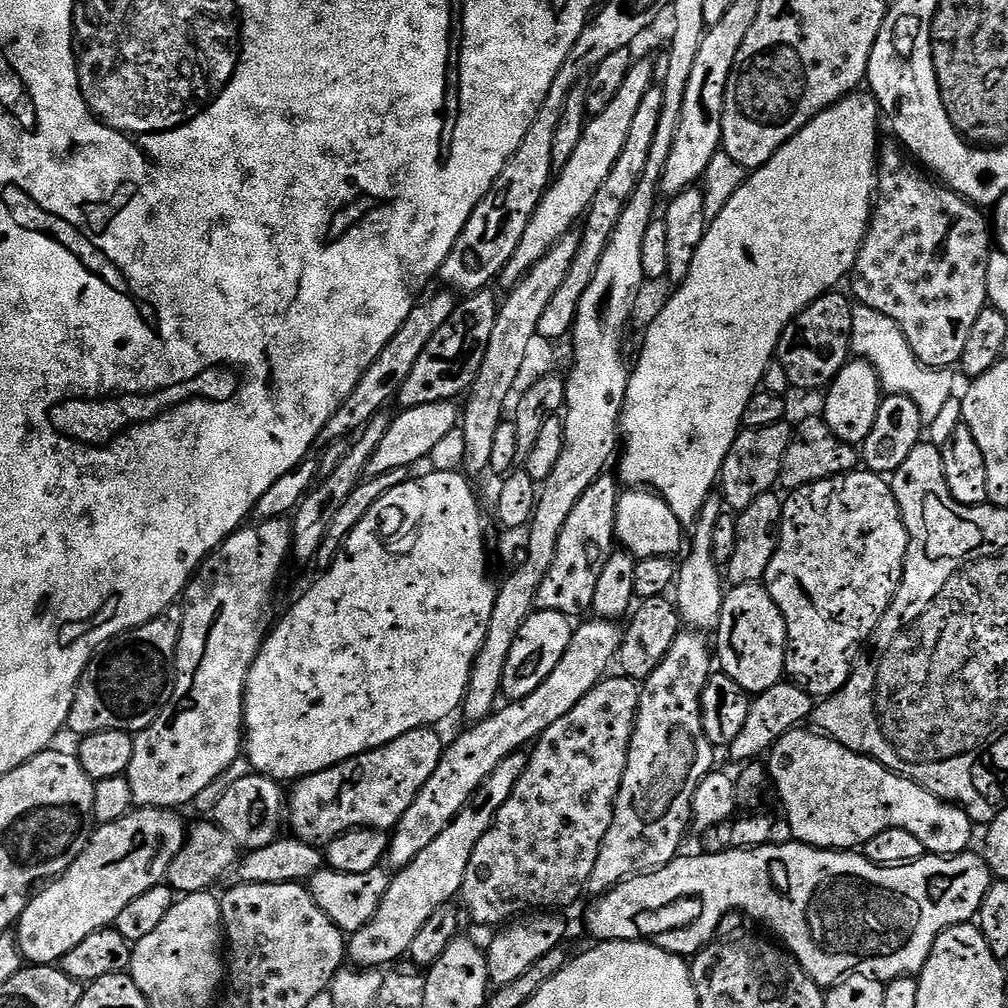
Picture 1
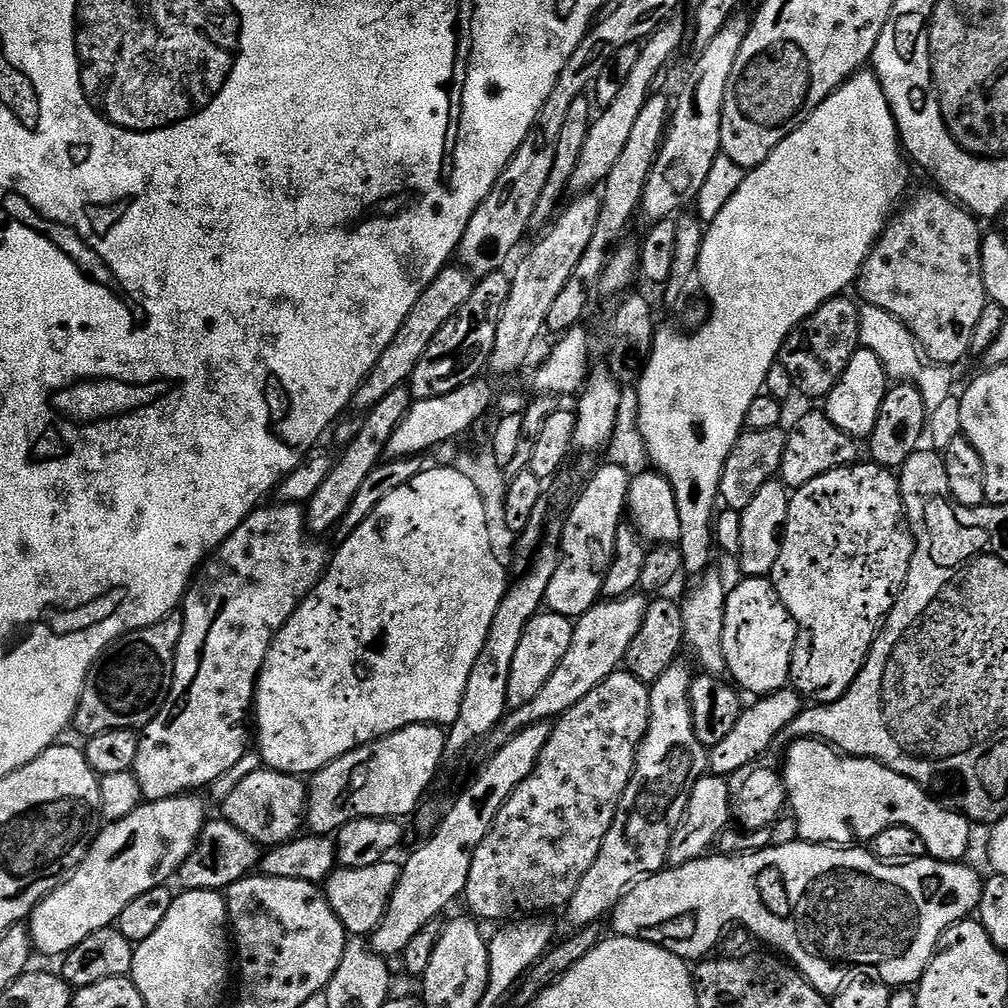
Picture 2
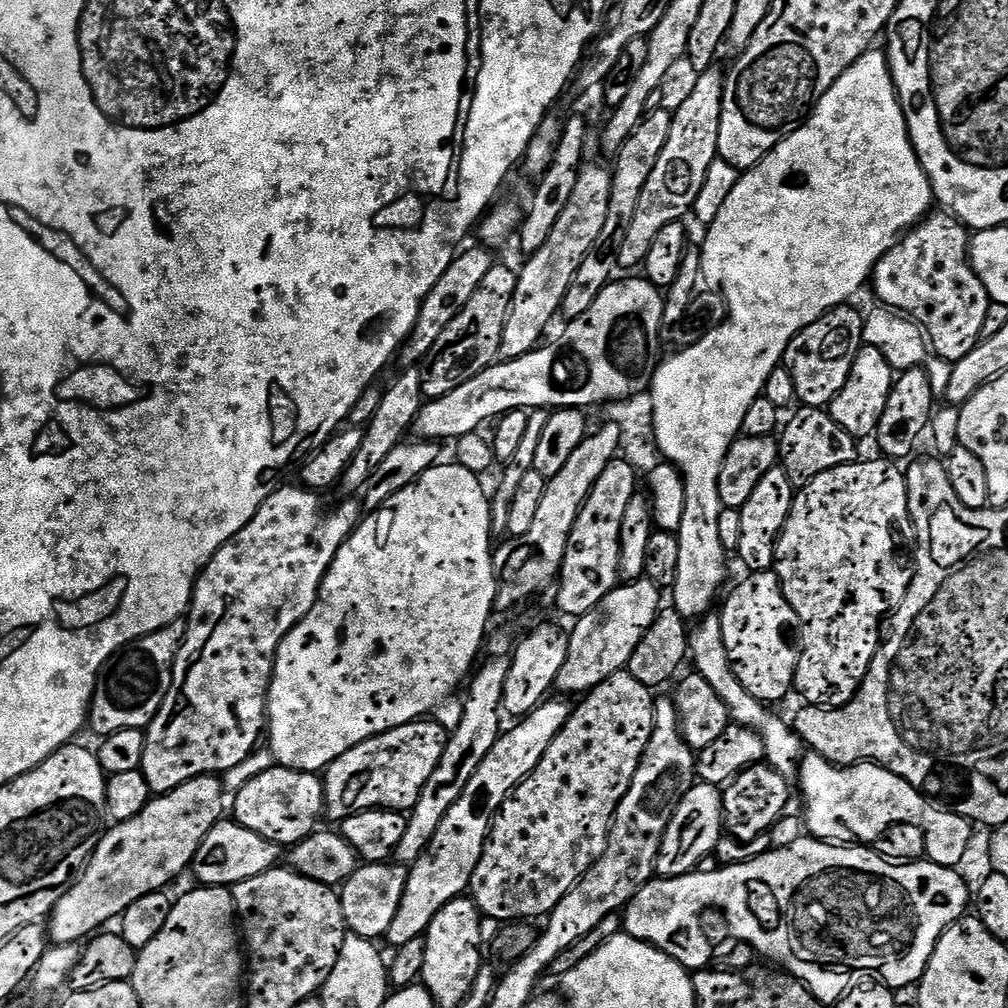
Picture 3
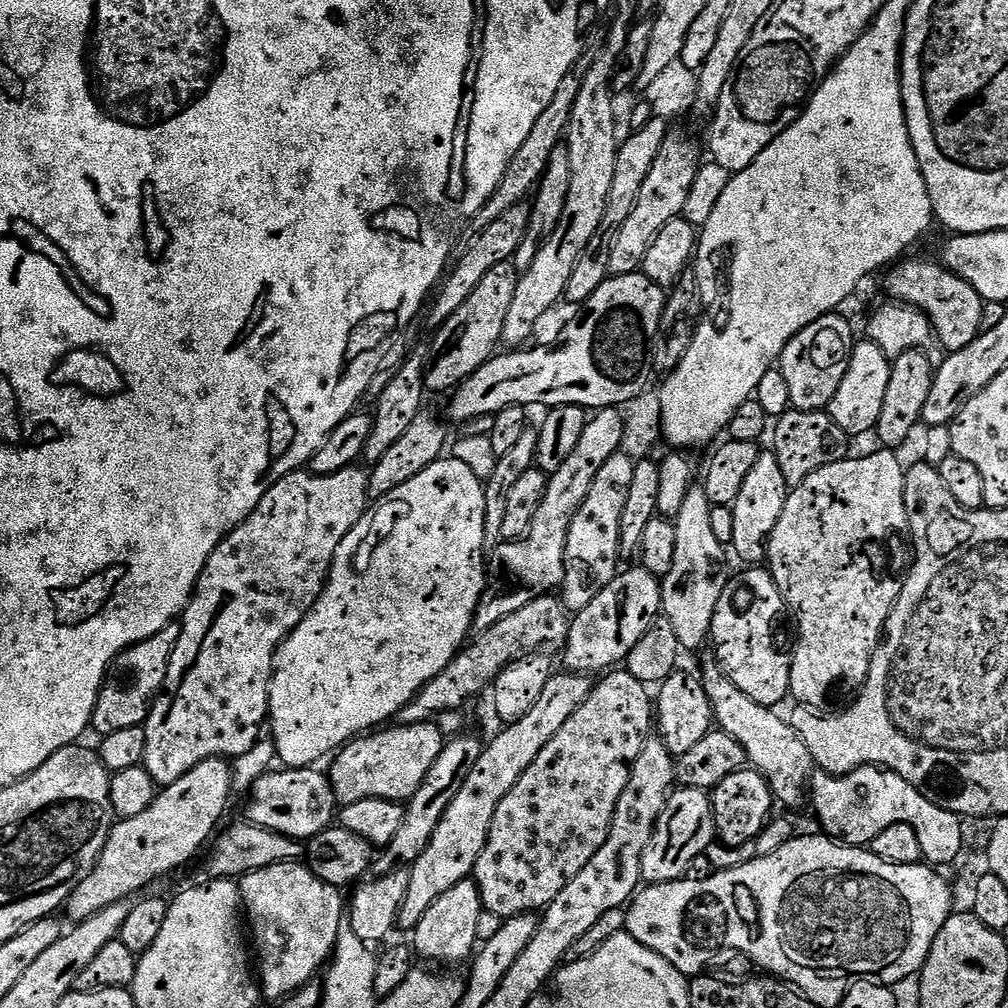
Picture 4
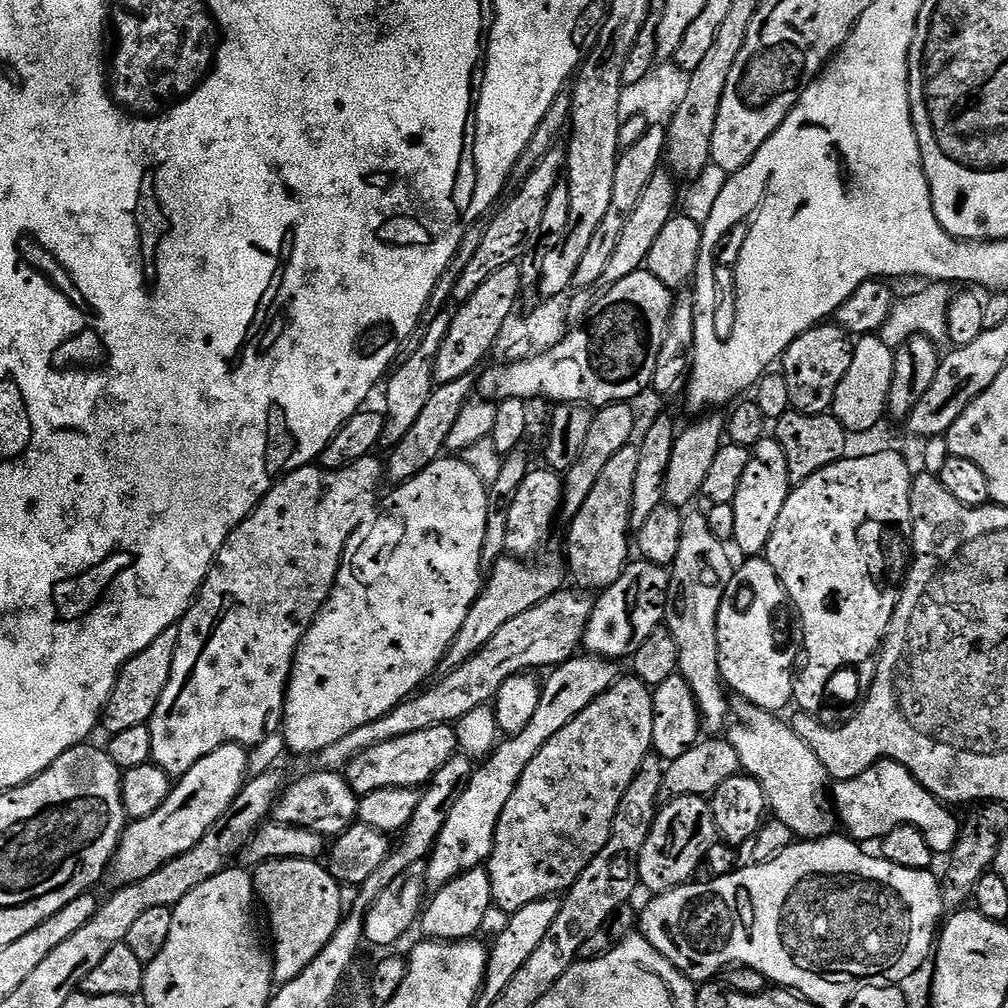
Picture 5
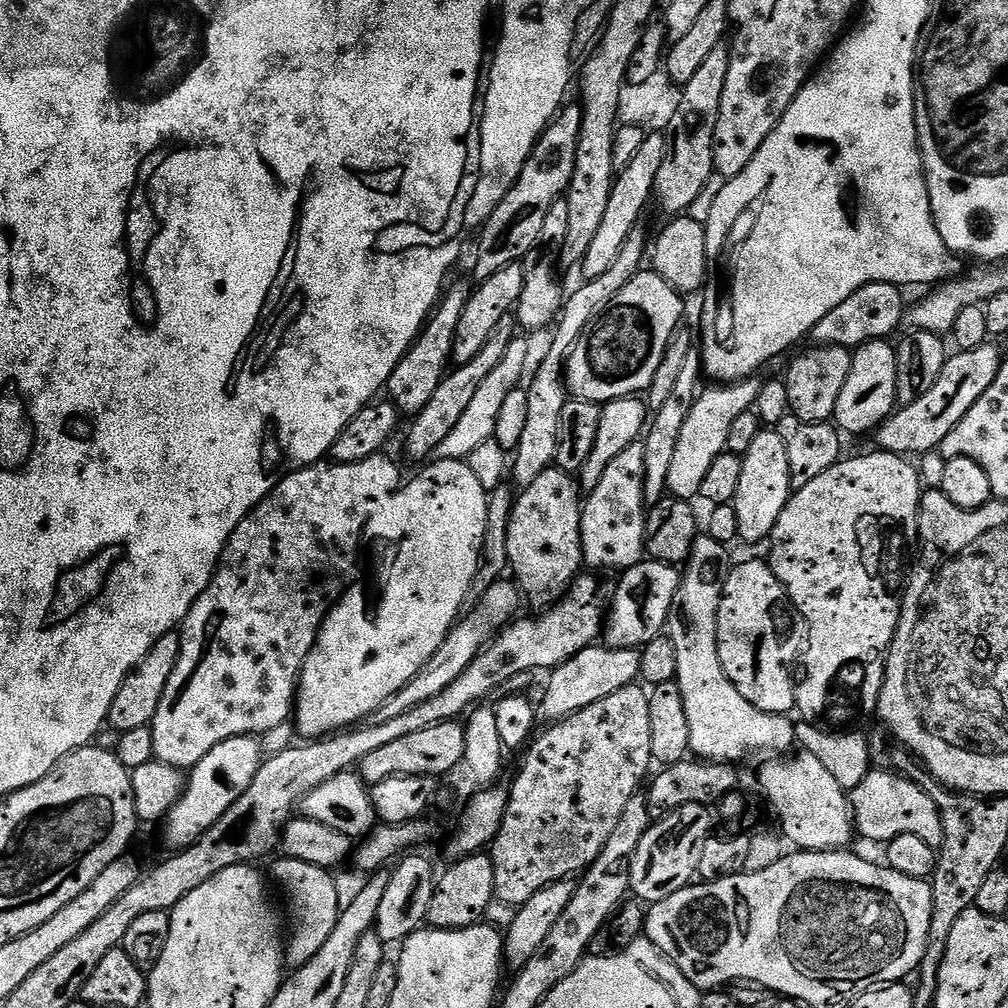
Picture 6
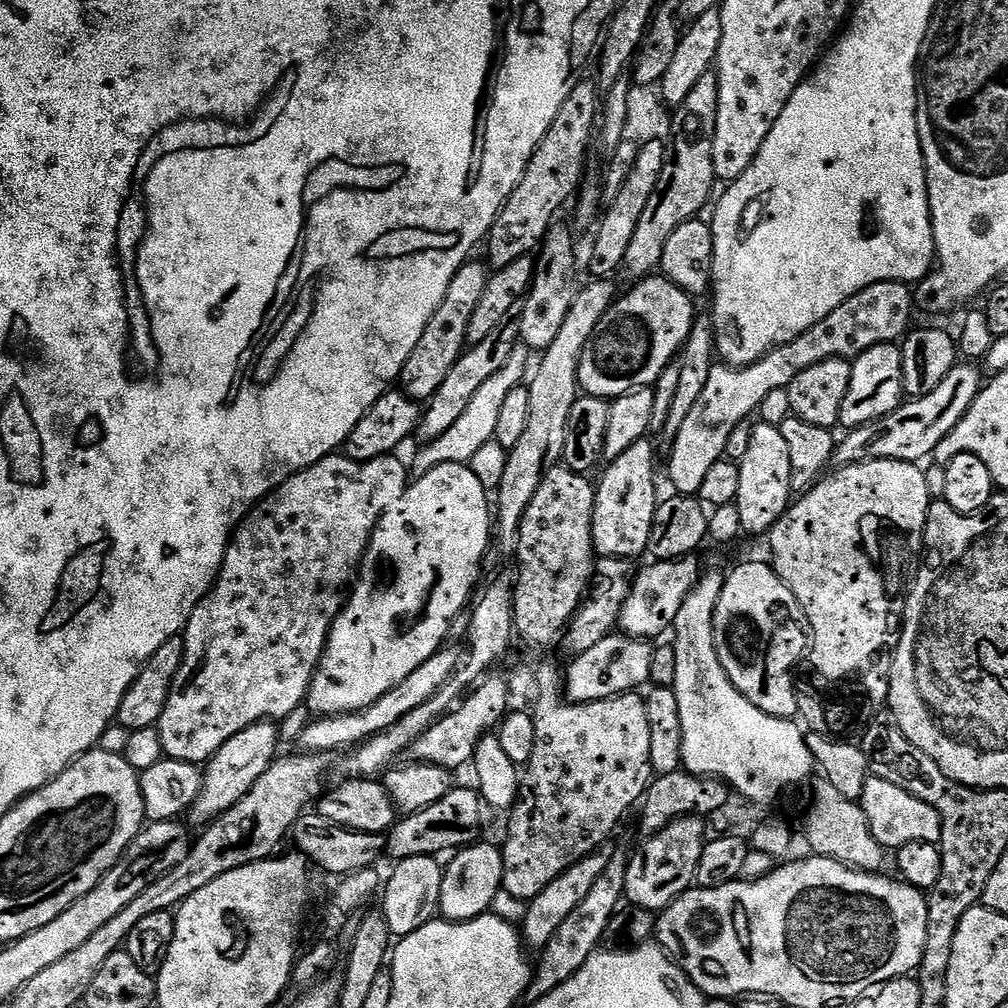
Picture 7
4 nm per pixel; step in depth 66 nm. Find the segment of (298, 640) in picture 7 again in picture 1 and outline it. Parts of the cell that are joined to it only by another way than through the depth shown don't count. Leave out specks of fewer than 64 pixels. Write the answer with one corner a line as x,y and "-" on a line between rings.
287,519
252,522
237,528
189,580
182,600
184,621
176,651
176,682
172,686
172,697
150,727
135,733
132,742
134,754
126,775
133,805
140,808
183,809
183,804
195,802
202,789
214,782
214,778
218,778
230,762
241,759
246,744
246,682
250,666
264,645
264,637
273,623
272,595
276,592
284,563
289,563
291,550
292,526

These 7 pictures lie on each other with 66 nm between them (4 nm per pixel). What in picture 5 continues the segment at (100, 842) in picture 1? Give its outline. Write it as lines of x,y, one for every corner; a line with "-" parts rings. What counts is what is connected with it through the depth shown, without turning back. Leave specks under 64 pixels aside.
227,744
206,754
202,762
194,762
190,771
175,781
166,802
162,802
162,806
158,806
158,810
154,810
150,818
131,821
124,829
124,837
120,840
116,857
112,859
110,865
110,880
112,876
113,885
123,886
138,882
142,878
150,878
150,874
162,870
162,866
166,866
174,858
194,850
194,846
202,842
206,830
210,830
214,822
223,818
228,807
234,802
234,798
244,788
248,776
248,754
249,749
243,744

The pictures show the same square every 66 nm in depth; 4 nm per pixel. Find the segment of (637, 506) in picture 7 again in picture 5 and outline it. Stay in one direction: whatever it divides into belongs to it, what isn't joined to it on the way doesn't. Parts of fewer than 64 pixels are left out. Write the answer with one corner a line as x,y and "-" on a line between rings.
629,446
618,450
602,470
590,498
582,502
582,510
571,517
572,529
568,532
568,556
566,568
576,579
575,587
580,590
603,590
608,588
624,573
630,563
628,557
628,520
633,519
636,503
636,475
638,474
639,447

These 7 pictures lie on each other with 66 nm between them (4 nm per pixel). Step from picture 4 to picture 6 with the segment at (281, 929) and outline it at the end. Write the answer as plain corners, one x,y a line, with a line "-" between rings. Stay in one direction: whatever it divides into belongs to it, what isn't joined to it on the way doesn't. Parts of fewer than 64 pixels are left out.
280,858
272,868
272,876
284,887
288,912
292,915
292,937
286,940
286,964
295,970
306,966
306,962
322,950
326,938
330,938
342,911
340,888
329,869
310,866
310,862

